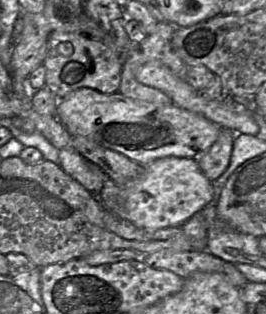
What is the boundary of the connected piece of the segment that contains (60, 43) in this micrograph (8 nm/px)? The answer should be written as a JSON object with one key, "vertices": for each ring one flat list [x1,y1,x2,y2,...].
{"vertices":[[54,31,49,36,47,56,42,64,46,69,45,88,58,98,81,88,103,94,118,93,123,58,121,50,97,39,77,33]]}

